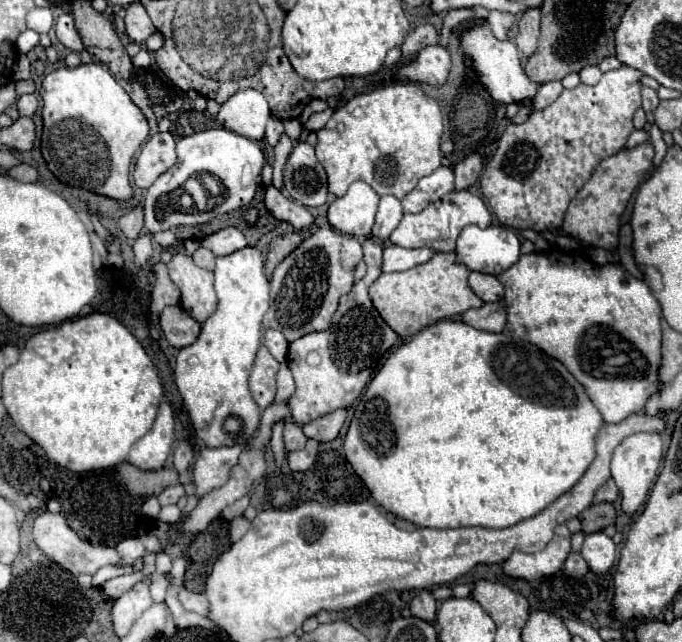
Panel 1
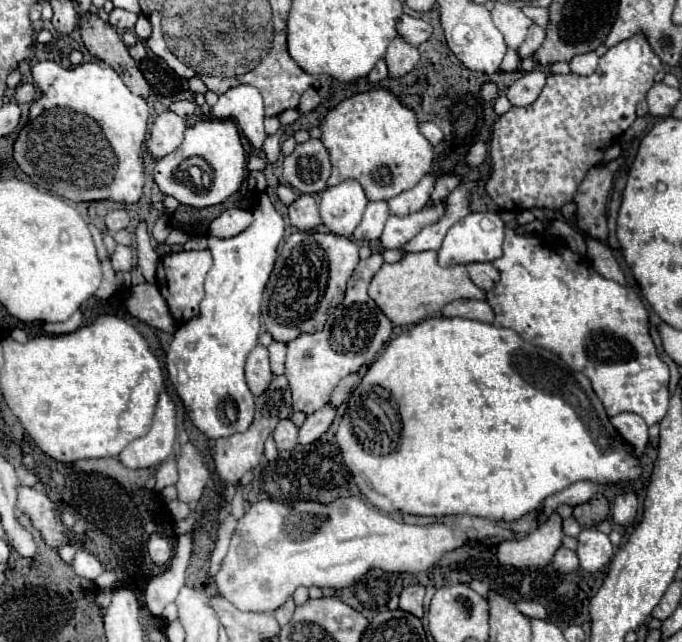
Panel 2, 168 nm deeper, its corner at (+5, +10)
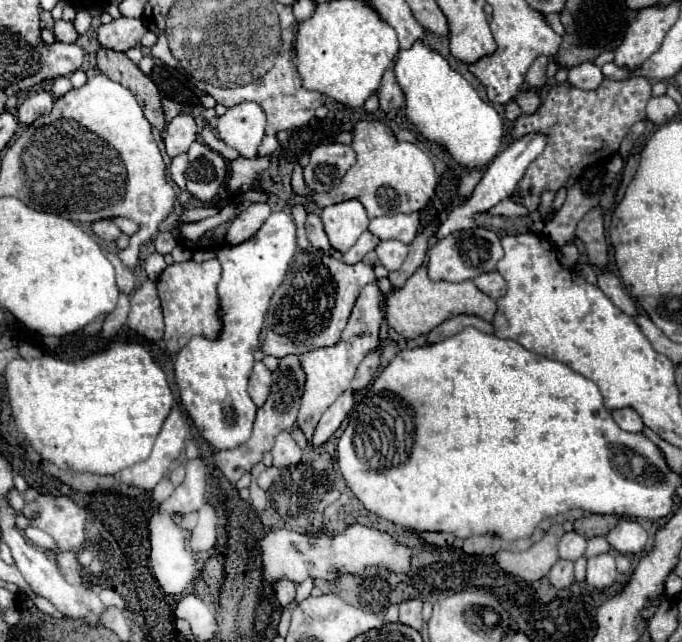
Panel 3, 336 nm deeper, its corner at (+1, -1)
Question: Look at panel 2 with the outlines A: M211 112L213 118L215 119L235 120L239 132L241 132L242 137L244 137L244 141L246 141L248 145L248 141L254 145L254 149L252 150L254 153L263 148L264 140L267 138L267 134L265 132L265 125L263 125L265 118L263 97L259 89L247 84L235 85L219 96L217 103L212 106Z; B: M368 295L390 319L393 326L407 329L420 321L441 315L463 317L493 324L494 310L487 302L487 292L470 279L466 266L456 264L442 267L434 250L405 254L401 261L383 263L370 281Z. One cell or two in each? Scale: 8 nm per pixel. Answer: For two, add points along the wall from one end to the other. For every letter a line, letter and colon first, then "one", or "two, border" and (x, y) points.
A: one
B: two, border (486, 300), (465, 298), (452, 300), (439, 313)

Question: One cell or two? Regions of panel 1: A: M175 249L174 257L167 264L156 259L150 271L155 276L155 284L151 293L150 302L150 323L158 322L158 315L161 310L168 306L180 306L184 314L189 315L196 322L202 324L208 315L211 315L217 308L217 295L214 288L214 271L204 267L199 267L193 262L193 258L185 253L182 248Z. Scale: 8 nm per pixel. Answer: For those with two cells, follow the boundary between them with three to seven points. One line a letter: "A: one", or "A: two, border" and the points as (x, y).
A: two, border (166, 264), (168, 277), (179, 291), (180, 305)

